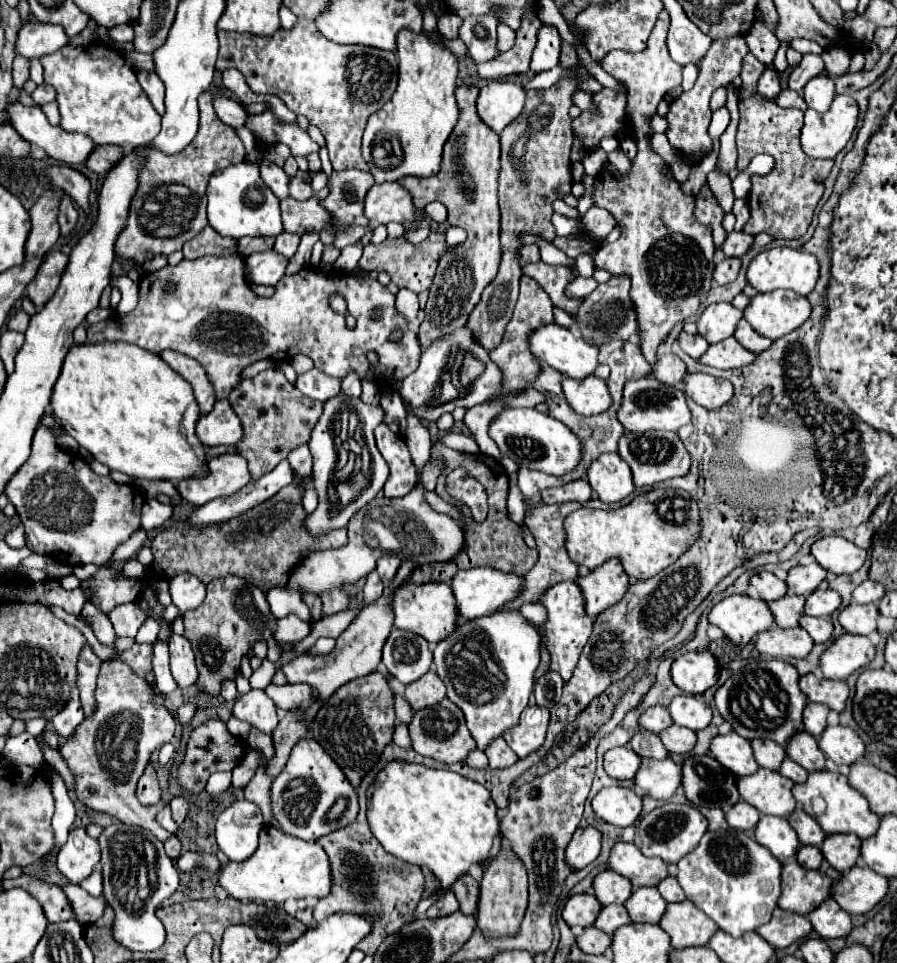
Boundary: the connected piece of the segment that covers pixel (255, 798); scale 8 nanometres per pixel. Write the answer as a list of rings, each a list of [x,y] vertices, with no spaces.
[[[263,760],[261,766],[259,766],[259,770],[257,770],[257,774],[253,776],[253,780],[245,786],[245,798],[249,798],[251,802],[255,802],[255,804],[261,808],[261,812],[263,812],[263,816],[265,816],[265,824],[277,826],[277,824],[273,822],[273,818],[271,818],[269,788],[271,788],[271,780],[269,780],[267,774],[265,774],[265,760]]]

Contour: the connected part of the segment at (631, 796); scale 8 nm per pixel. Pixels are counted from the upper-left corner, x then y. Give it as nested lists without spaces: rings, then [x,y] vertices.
[[[629,786],[603,788],[593,800],[591,806],[595,814],[615,826],[631,826],[641,812],[641,798]]]

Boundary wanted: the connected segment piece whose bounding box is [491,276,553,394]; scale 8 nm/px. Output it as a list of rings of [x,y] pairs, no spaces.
[[[523,276],[521,278],[521,294],[519,294],[519,300],[517,300],[515,312],[513,312],[513,316],[511,316],[507,328],[505,328],[503,340],[499,342],[499,346],[495,350],[491,350],[491,360],[503,370],[503,376],[505,376],[505,382],[507,382],[507,390],[503,390],[503,394],[527,388],[535,380],[535,374],[539,372],[541,364],[529,352],[527,334],[529,334],[529,330],[539,328],[539,324],[553,322],[551,308],[553,308],[553,304],[551,304],[551,298],[545,294],[545,290],[533,278]]]

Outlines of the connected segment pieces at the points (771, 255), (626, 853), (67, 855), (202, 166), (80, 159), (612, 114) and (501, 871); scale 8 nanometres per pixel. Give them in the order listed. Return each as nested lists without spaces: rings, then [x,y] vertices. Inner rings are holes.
[[[769,248],[769,250],[763,250],[761,254],[757,254],[749,268],[747,268],[747,282],[757,290],[757,292],[771,292],[775,288],[787,288],[787,290],[793,290],[801,296],[807,296],[813,288],[815,288],[815,282],[819,278],[819,264],[817,264],[817,258],[809,252],[803,252],[803,250],[793,250],[793,248]]]
[[[617,842],[611,848],[609,864],[617,874],[625,876],[633,888],[657,886],[657,882],[667,878],[667,864],[661,858],[647,858],[629,842]]]
[[[73,828],[57,854],[57,868],[71,884],[81,884],[83,878],[91,876],[99,860],[101,852],[97,840],[87,836],[85,828]]]
[[[203,92],[199,96],[199,132],[193,142],[175,156],[151,154],[145,170],[141,172],[139,190],[131,202],[129,224],[117,240],[117,254],[123,258],[143,264],[155,254],[171,254],[181,250],[181,246],[197,236],[209,222],[205,216],[207,196],[205,188],[213,172],[233,166],[245,160],[245,148],[235,130],[223,124],[213,108],[213,96]]]
[[[11,102],[7,106],[7,114],[11,118],[11,126],[31,144],[37,144],[39,148],[43,148],[47,152],[47,156],[51,156],[53,160],[61,162],[61,164],[69,164],[69,166],[79,166],[87,160],[87,154],[91,154],[91,150],[95,148],[95,142],[91,142],[91,138],[87,138],[85,134],[77,134],[77,132],[67,132],[61,126],[51,126],[47,116],[43,114],[43,110],[39,106],[23,106],[21,102]]]
[[[603,88],[593,94],[595,112],[583,112],[573,120],[573,132],[585,150],[599,148],[605,136],[617,136],[625,126],[627,98],[623,92]]]
[[[501,848],[501,852],[493,860],[489,860],[487,868],[483,870],[477,924],[487,936],[509,936],[517,932],[525,908],[527,908],[527,870],[513,850],[507,852],[505,848]]]

